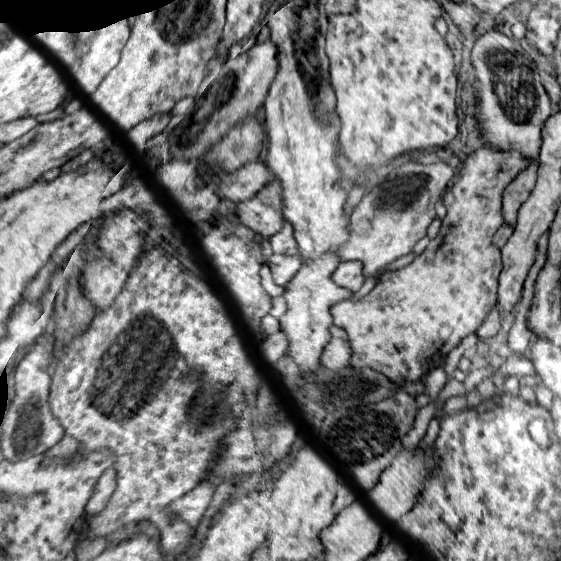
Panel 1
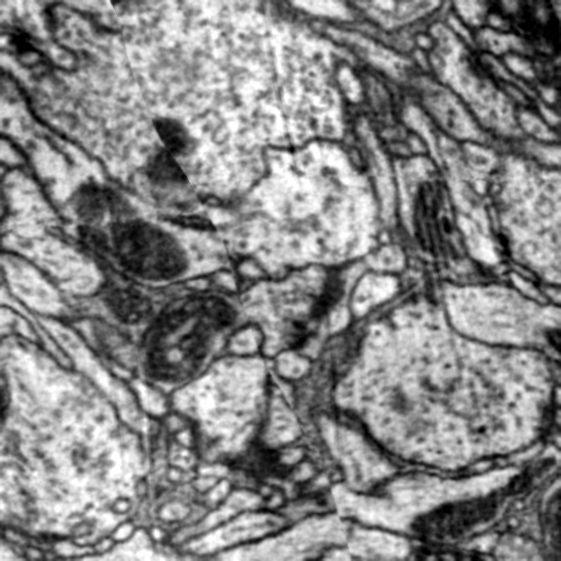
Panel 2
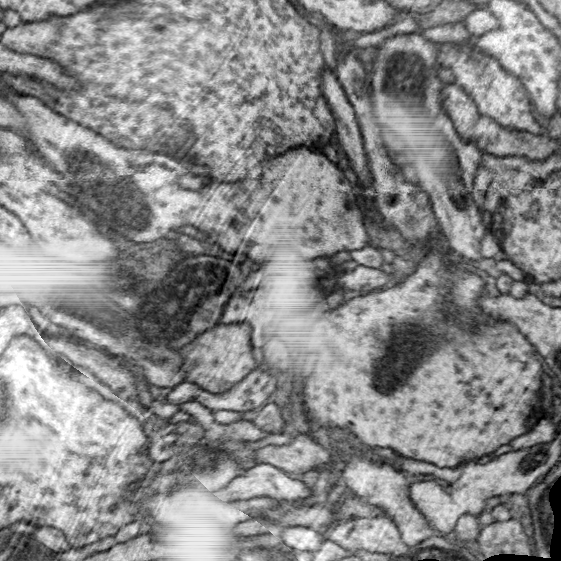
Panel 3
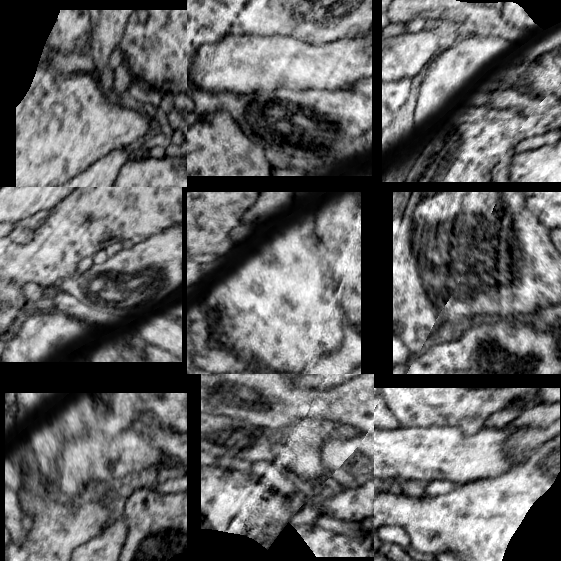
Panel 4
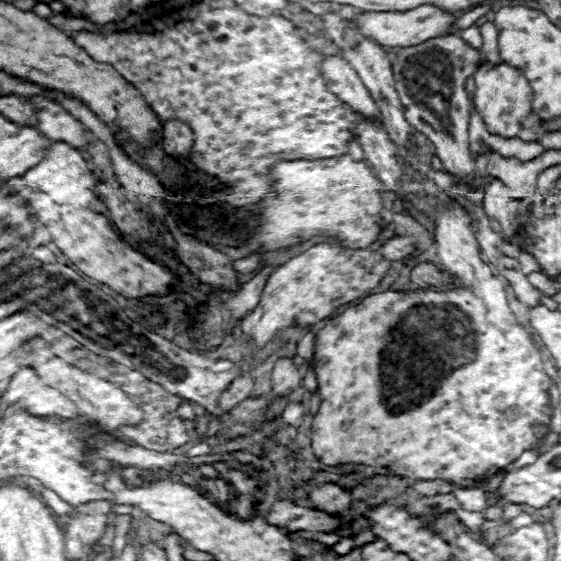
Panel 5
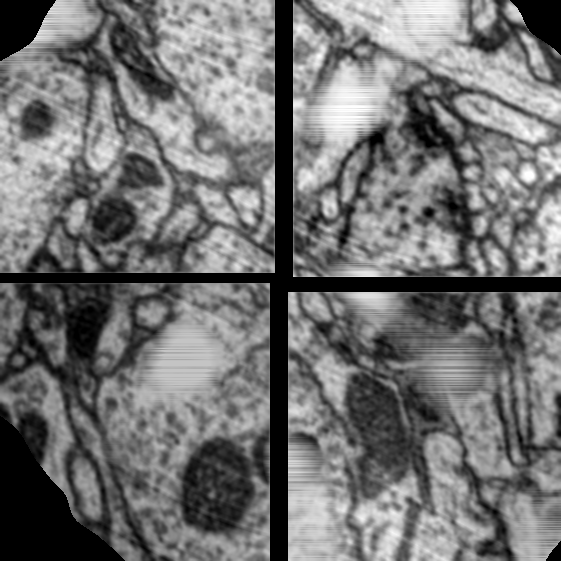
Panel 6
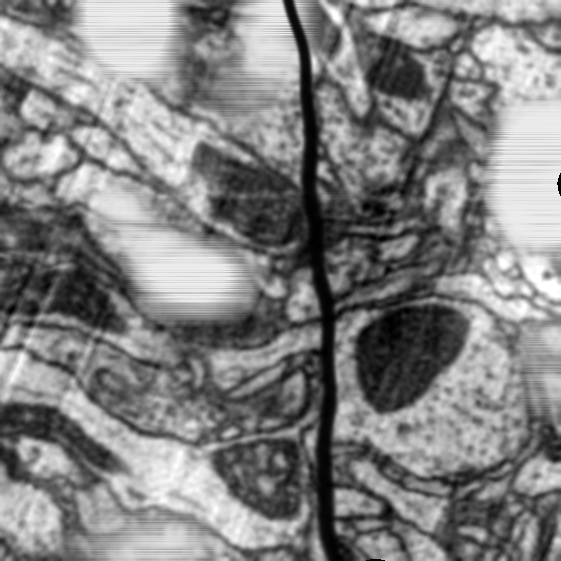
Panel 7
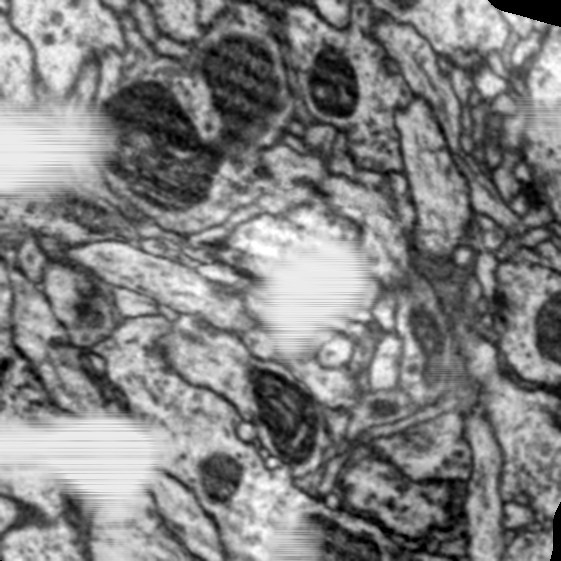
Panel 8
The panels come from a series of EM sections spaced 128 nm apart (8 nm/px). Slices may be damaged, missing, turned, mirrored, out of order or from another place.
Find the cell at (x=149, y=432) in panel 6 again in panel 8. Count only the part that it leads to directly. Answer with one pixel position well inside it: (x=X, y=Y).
(x=197, y=122)

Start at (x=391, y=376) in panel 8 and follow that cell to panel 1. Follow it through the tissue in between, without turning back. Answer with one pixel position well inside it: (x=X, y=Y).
(x=242, y=185)

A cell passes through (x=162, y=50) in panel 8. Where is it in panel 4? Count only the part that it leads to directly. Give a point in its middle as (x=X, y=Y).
(x=546, y=139)

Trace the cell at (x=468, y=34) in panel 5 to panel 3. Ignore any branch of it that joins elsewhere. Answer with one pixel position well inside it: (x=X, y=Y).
(x=453, y=32)

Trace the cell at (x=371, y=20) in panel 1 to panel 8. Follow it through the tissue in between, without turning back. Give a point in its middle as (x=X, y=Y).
(x=407, y=510)

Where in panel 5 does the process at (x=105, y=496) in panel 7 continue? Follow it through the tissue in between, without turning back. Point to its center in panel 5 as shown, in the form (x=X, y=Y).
(x=89, y=524)

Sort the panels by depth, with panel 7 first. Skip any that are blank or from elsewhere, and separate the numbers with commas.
7, 5, 3, 2, 6, 1, 4, 8

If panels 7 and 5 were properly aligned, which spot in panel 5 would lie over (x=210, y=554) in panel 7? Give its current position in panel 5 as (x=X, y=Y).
(x=185, y=559)

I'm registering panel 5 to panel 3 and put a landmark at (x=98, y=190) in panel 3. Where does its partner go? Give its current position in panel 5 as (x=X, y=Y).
(x=107, y=203)

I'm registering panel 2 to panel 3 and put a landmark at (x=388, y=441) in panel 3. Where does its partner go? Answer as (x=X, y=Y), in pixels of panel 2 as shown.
(x=398, y=443)

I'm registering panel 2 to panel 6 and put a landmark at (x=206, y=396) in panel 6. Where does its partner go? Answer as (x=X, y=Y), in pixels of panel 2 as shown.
(x=251, y=136)

